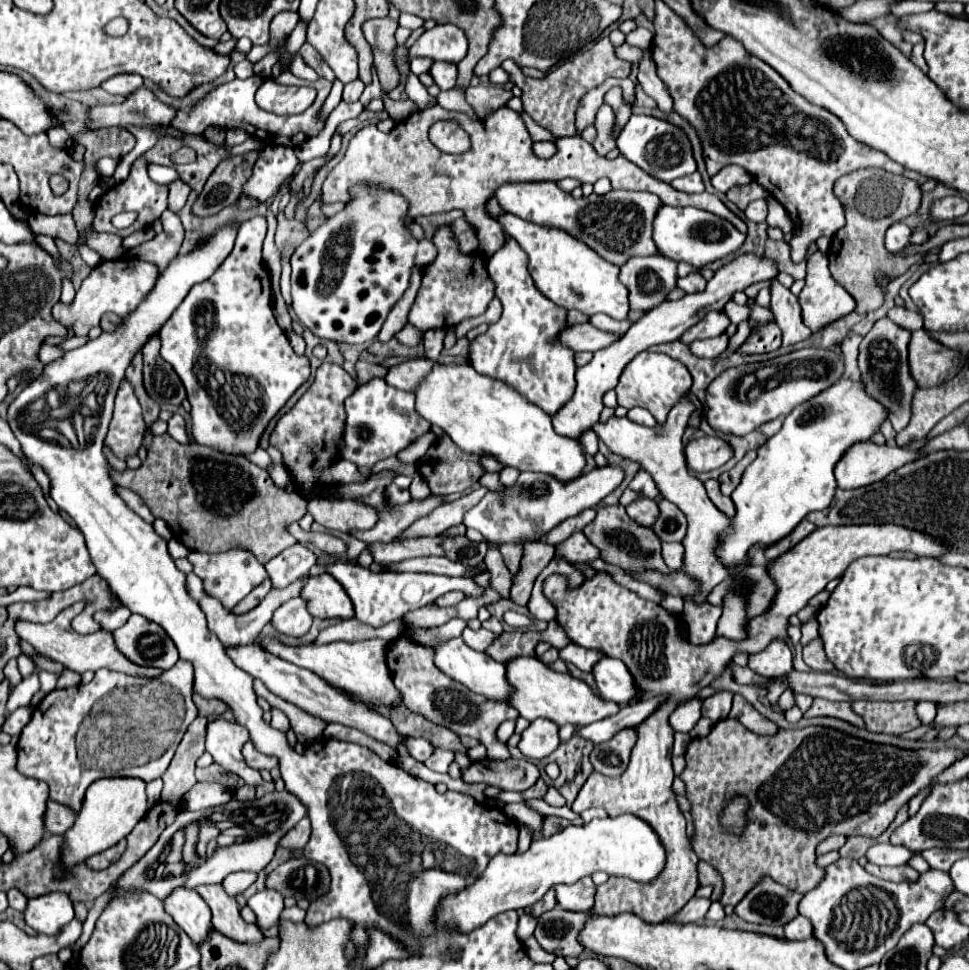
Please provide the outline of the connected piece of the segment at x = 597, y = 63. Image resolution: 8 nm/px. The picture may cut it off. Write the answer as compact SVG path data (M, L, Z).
M607 33L601 35L595 45L573 59L559 65L555 71L551 71L545 79L531 79L521 73L521 69L511 59L506 59L501 65L513 79L513 83L523 91L523 107L525 111L547 131L551 131L555 137L571 137L575 135L575 107L579 103L579 97L587 93L589 89L601 85L609 77L629 77L631 75L631 63L621 61L615 57L615 47L609 41Z

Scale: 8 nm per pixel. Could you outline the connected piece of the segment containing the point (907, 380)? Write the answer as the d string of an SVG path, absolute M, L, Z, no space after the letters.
M885 317L873 325L873 329L863 337L859 345L859 369L861 369L861 381L865 385L865 391L869 393L869 397L879 401L889 411L889 421L893 423L895 431L901 431L909 425L911 399L917 389L907 365L909 339L911 339L909 331L899 329L899 325L891 323Z

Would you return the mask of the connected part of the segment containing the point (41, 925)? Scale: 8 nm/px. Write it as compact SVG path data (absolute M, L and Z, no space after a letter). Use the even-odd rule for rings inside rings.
M51 893L39 899L29 899L29 905L25 909L27 925L43 935L59 933L59 929L73 917L73 903L65 893Z

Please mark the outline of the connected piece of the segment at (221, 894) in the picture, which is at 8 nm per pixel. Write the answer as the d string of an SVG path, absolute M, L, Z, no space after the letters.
M199 885L195 891L209 905L213 913L211 923L215 929L219 929L219 933L223 933L225 937L231 937L233 941L243 941L243 943L253 943L263 939L263 933L259 931L259 927L243 921L237 899L227 895L223 885Z

